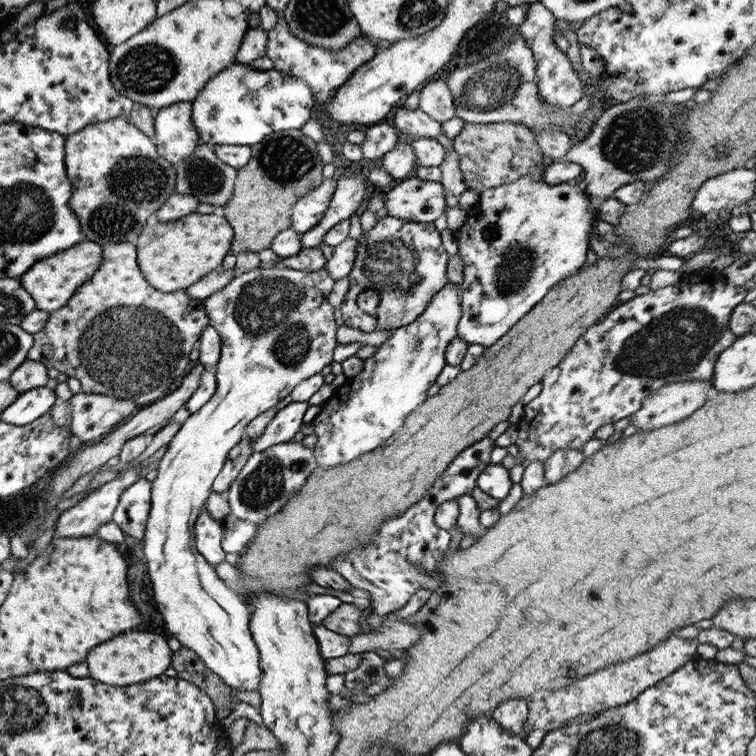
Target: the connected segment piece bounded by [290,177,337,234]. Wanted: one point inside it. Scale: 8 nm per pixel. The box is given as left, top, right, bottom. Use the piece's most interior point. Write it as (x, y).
(308, 212)

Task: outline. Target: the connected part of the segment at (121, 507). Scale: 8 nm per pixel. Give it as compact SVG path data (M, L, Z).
M145 478L140 479L122 492L113 514L113 521L125 535L143 539L150 509L151 482Z

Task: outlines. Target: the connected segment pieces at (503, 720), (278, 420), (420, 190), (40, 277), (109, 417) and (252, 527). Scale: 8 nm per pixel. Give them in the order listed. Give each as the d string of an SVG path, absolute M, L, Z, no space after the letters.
M522 697L506 699L502 704L496 706L492 711L491 717L504 728L510 730L514 736L520 736L526 740L529 734L523 732L526 729L524 720L526 720L529 709L527 708L528 700Z
M292 402L277 411L261 436L253 441L253 452L260 452L271 446L292 441L296 432L302 428L302 418L309 406L308 402Z
M409 178L385 189L385 209L388 215L400 220L433 223L448 208L446 193L442 182Z
M80 241L76 246L46 256L30 267L19 279L23 289L34 299L36 308L52 313L62 308L75 293L75 290L84 284L104 262L104 248L92 241Z
M82 392L74 394L69 402L73 407L68 427L83 445L100 441L138 408L134 400Z
M228 514L222 520L221 547L226 554L240 554L257 535L257 524Z

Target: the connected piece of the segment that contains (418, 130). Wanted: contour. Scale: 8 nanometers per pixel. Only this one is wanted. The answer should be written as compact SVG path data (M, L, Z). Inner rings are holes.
M397 107L394 110L394 125L396 130L400 130L406 134L417 135L418 138L440 138L444 136L442 124L428 114L425 114L422 109L406 109L406 107Z

